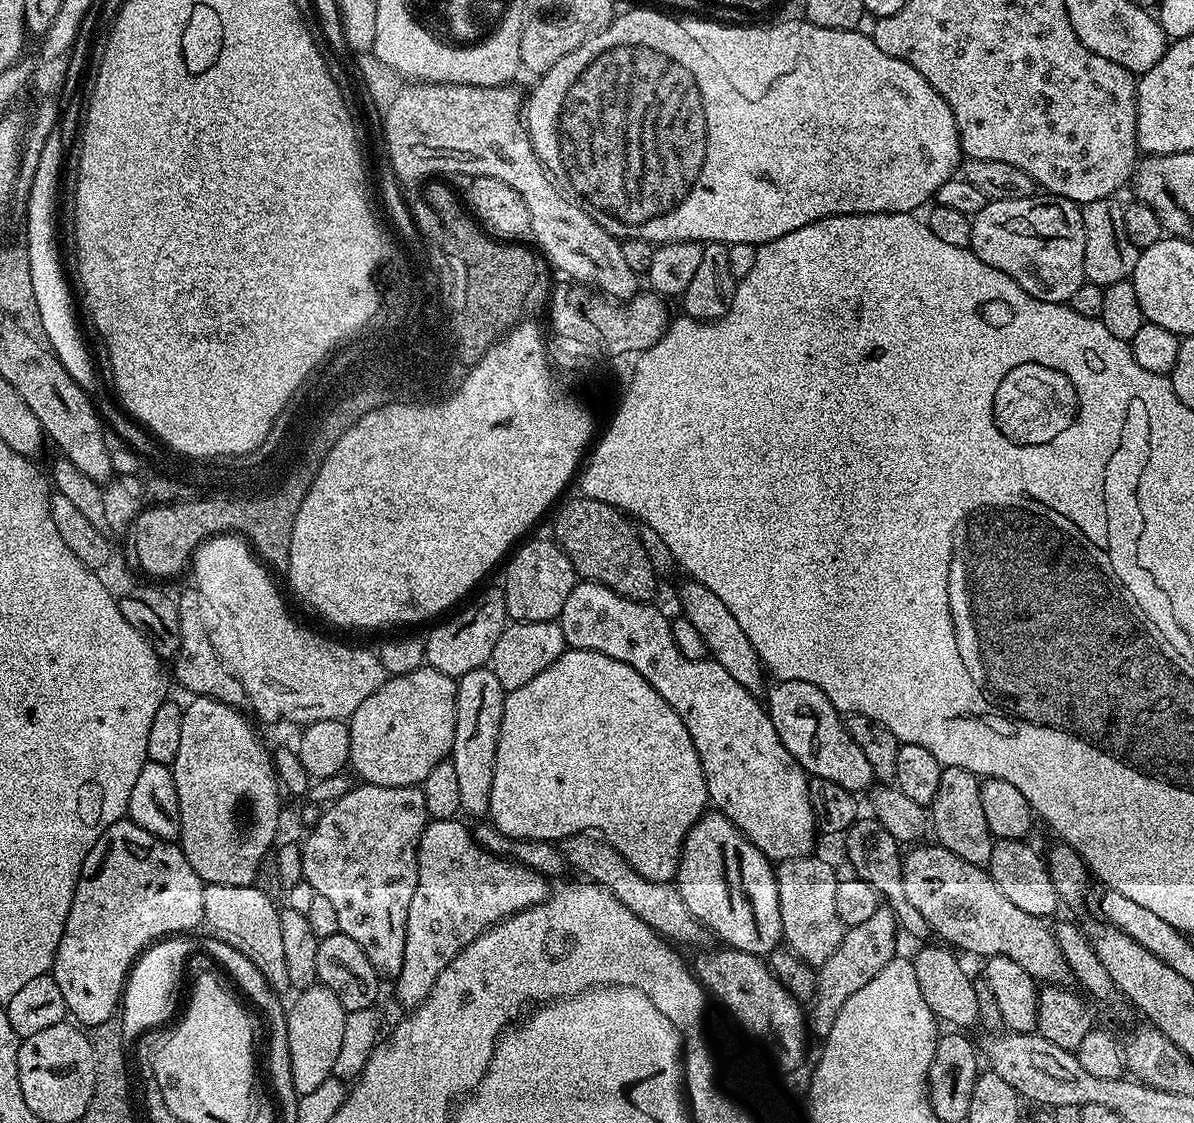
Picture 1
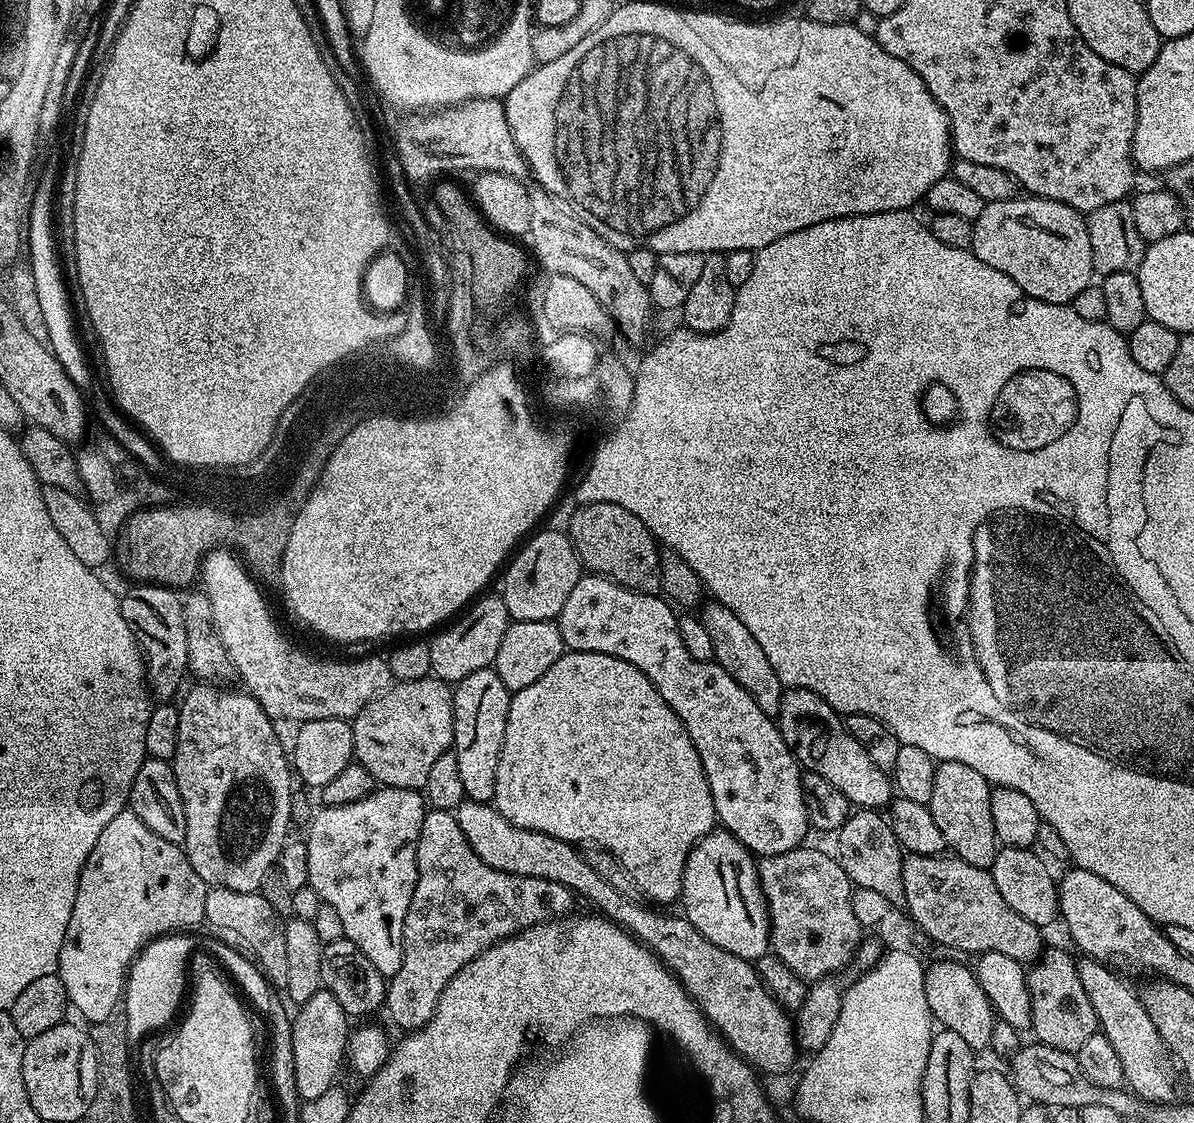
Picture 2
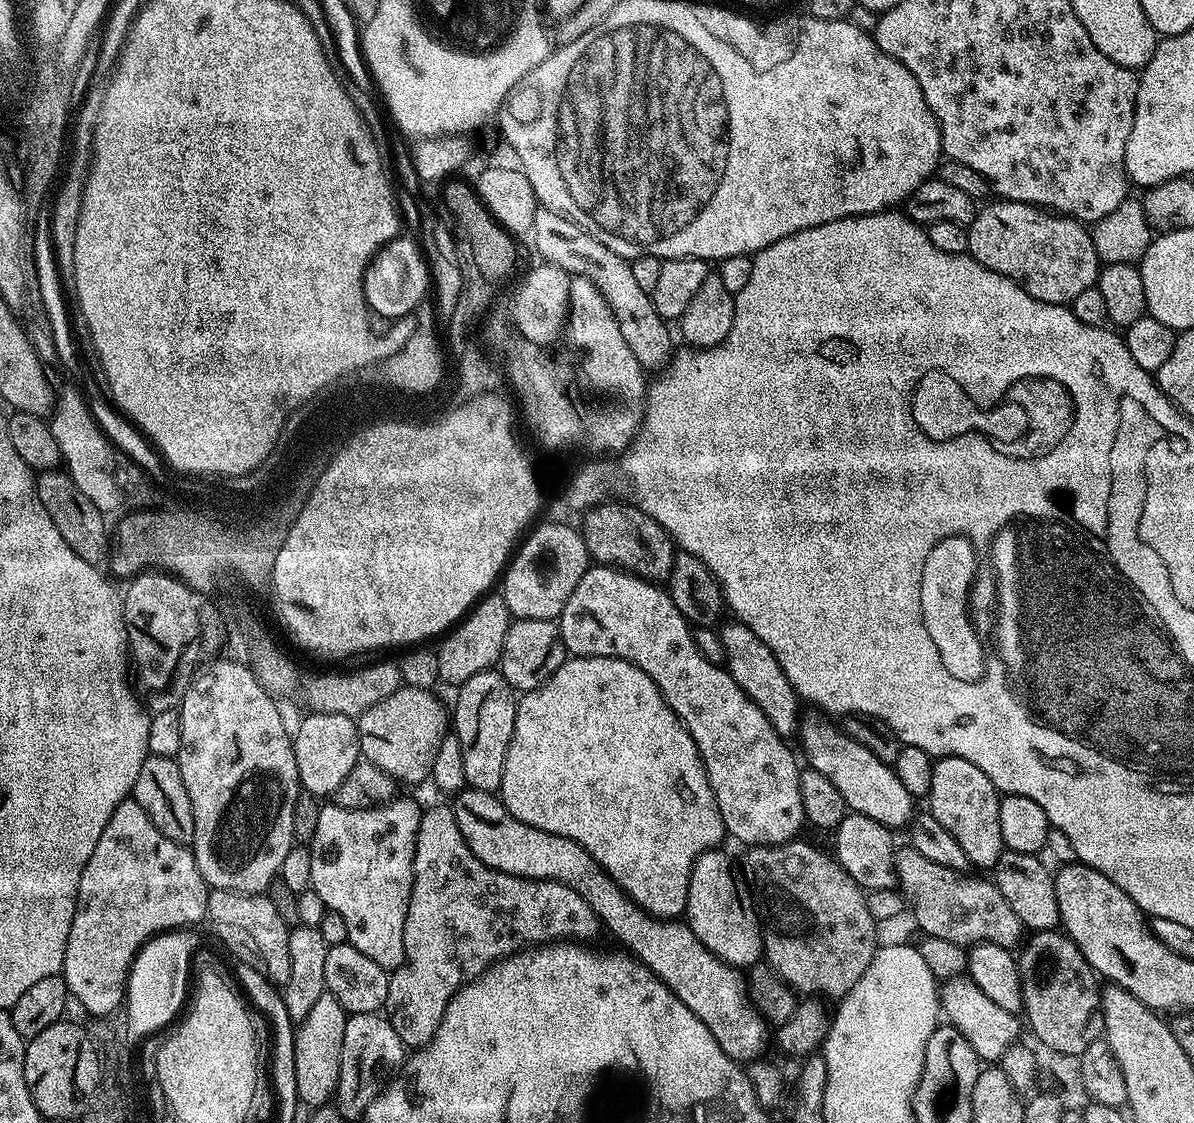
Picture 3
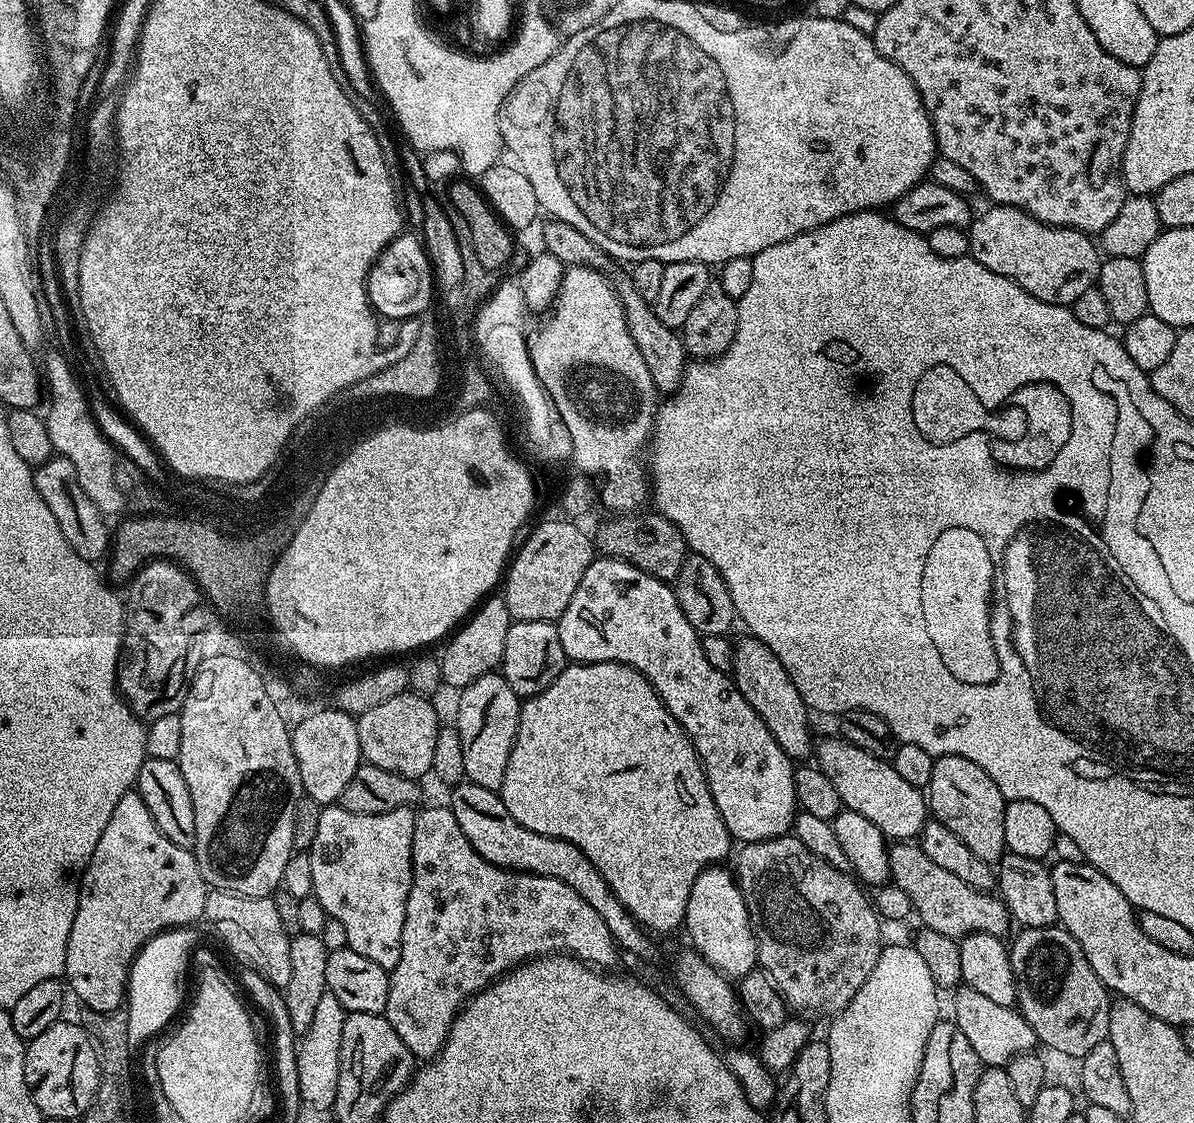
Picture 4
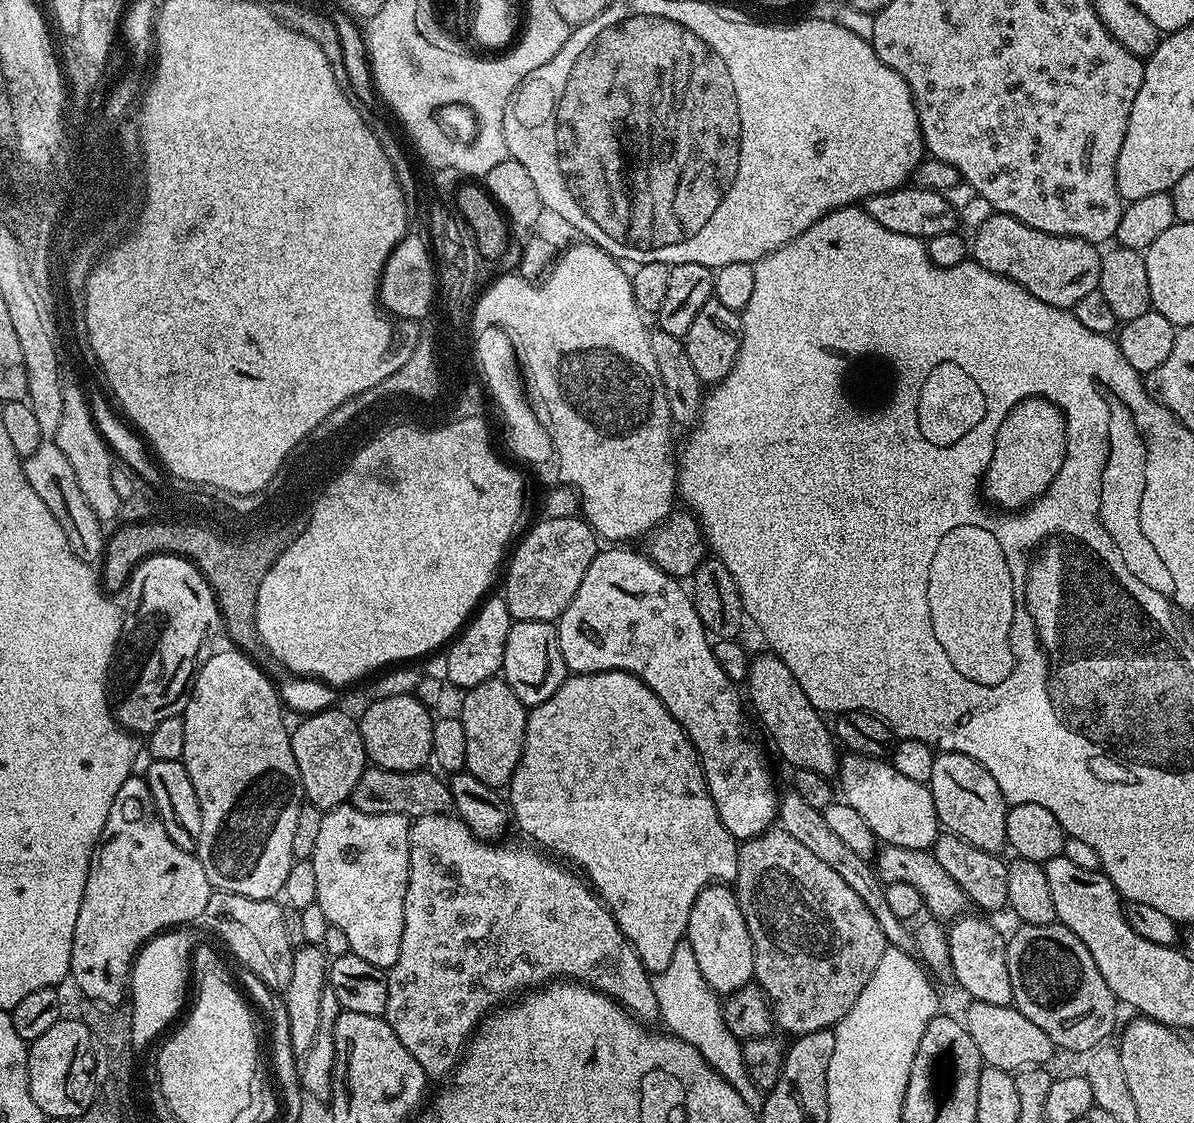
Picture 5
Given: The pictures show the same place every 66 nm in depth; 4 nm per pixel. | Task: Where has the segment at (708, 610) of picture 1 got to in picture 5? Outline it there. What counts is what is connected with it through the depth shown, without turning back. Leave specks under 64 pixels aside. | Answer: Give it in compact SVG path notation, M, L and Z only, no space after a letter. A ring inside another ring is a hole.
M774 654L767 655L760 656L757 660L755 657L749 663L746 681L746 696L750 704L752 699L761 726L768 731L781 758L786 763L793 764L793 769L814 771L827 778L835 777L838 772L838 744L833 729L824 725L825 717L806 698L802 686L798 686L798 678L790 674L790 666L786 666L786 662Z

